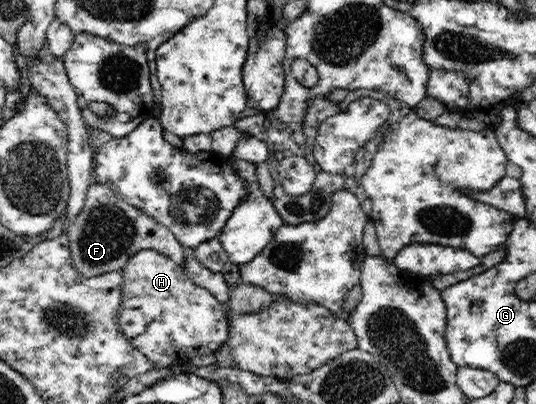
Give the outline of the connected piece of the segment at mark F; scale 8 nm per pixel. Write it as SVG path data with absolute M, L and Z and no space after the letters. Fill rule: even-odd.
M97 182L88 188L85 206L69 226L65 234L71 250L71 262L87 278L122 269L142 249L155 250L179 265L183 265L186 260L188 250L165 227L120 200L110 187L101 186Z

